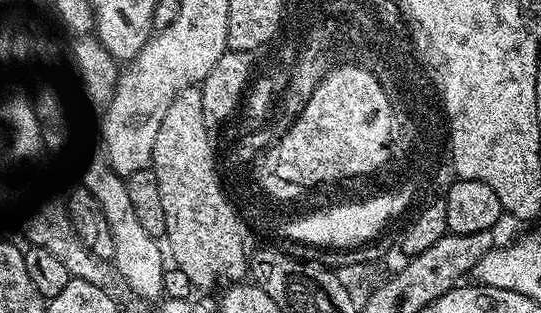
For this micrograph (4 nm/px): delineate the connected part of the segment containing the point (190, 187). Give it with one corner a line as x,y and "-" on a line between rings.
196,86
181,90
165,118
161,121
161,130
157,130
157,139
153,142
153,154
150,167
157,178
157,186
161,189
161,206
165,210
165,237
169,256
174,267
185,270
185,278
189,278
192,289
211,288
214,284
227,286
240,283
248,275
246,258
240,247
240,227
228,218
226,201
222,201
222,187
217,182
221,175
220,169
215,169
215,148
211,145
211,132
205,118
205,106
201,102
202,87

